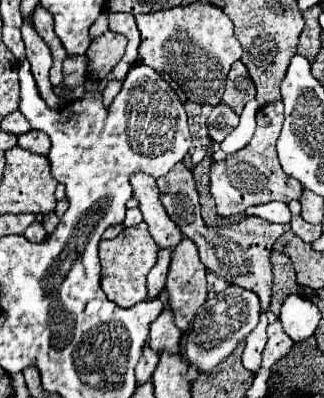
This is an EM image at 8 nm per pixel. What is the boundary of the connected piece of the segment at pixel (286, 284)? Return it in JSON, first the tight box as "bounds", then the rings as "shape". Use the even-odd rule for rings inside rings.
{"bounds":[270,251,304,315],"shape":[[[282,251],[272,253],[272,271],[274,271],[274,287],[272,287],[272,305],[270,311],[274,315],[280,313],[280,307],[288,295],[304,295],[300,285],[296,285],[294,265],[290,257],[286,257]]]}

